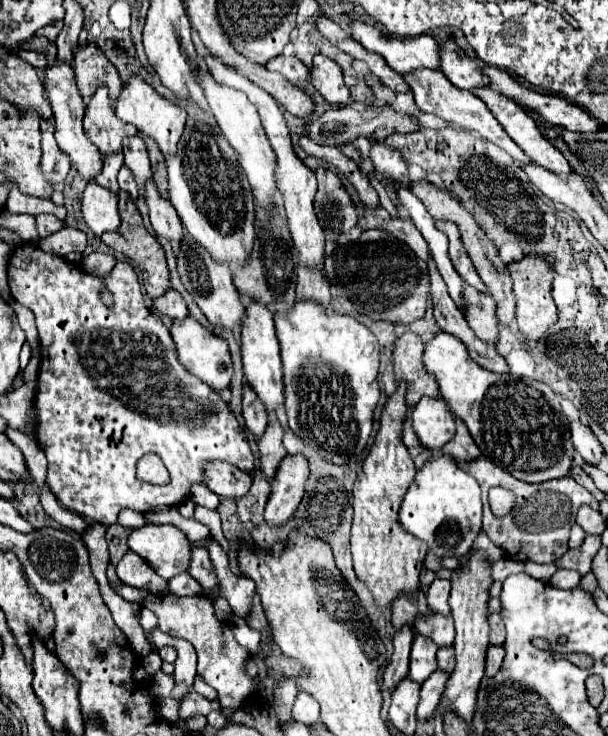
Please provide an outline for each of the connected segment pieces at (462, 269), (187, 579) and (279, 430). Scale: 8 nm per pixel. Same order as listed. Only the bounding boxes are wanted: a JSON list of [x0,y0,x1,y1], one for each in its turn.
[[435,222,487,292],[169,572,203,596],[259,420,285,480]]

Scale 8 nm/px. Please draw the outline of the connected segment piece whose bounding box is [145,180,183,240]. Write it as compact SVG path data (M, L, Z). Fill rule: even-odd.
M149 180L149 184L145 184L145 204L149 208L149 218L151 218L153 230L159 236L165 236L167 240L181 240L181 236L183 236L181 220L173 208L173 204L169 204L169 200L161 198L153 180Z

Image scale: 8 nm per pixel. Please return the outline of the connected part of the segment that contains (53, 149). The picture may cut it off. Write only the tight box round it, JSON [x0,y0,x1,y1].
[41,120,69,186]

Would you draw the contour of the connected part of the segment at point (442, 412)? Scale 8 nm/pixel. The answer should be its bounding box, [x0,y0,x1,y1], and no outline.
[411,396,455,450]

